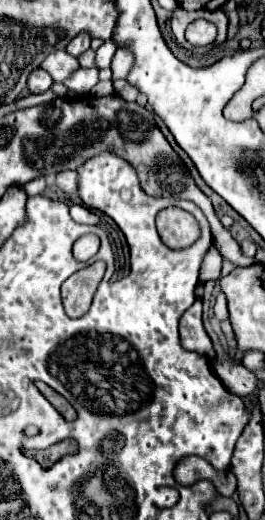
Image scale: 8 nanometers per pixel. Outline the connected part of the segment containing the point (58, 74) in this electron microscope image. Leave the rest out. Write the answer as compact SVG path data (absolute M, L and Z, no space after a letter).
M55 51L47 55L47 59L41 63L41 69L45 69L53 77L53 81L63 83L67 81L67 77L71 77L71 71L79 69L79 63L67 51Z

